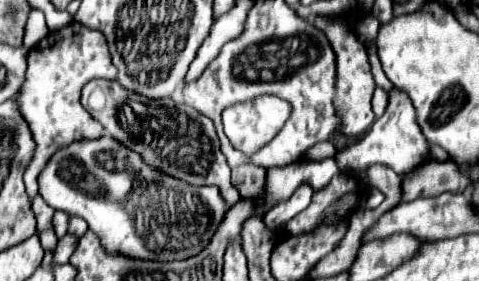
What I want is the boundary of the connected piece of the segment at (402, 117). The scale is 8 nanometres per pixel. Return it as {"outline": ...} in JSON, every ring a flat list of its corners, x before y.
{"outline":[[392,88,388,94,390,94,390,98,388,98,386,112,372,124,368,134,364,138,360,138,356,144,336,152,334,160,342,172,356,176,356,174,364,172,366,166,370,166,370,164,384,164,384,166,392,168,396,174,404,174,406,170,412,170,414,166,418,166,418,162,422,162,422,158,430,158,428,140,424,138,424,134,418,128,416,112,414,112,414,106,412,106,408,94,398,88]]}

